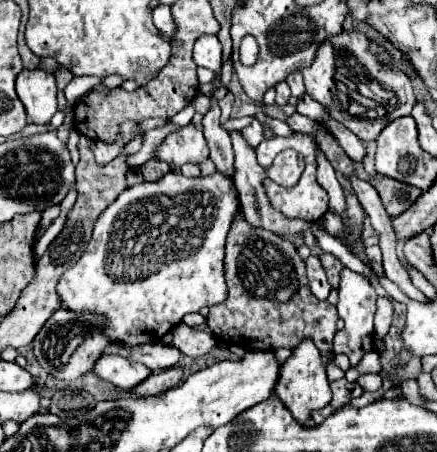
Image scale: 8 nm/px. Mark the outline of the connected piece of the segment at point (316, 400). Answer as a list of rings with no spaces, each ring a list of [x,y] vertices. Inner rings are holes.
[[[305,340],[297,350],[293,350],[293,356],[285,364],[281,364],[281,378],[279,378],[279,384],[275,386],[275,394],[299,424],[305,424],[311,418],[313,410],[321,410],[331,402],[325,364],[311,340]]]

